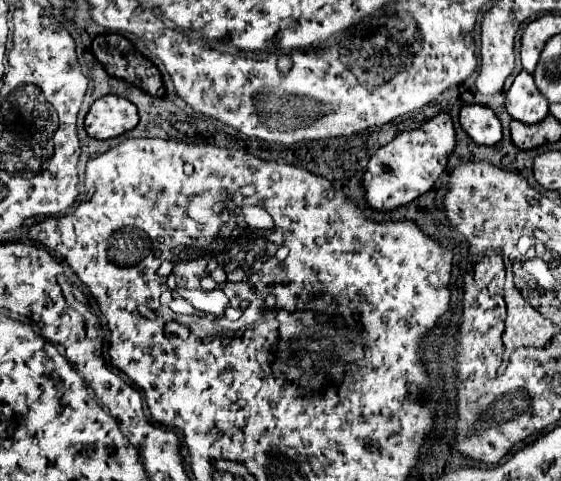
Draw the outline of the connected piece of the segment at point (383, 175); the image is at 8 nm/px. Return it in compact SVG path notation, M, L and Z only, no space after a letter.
M439 112L421 128L403 132L397 138L393 138L389 144L379 148L369 160L365 172L367 204L375 210L393 210L429 192L435 180L443 174L447 160L455 150L455 144L457 138L449 112Z

